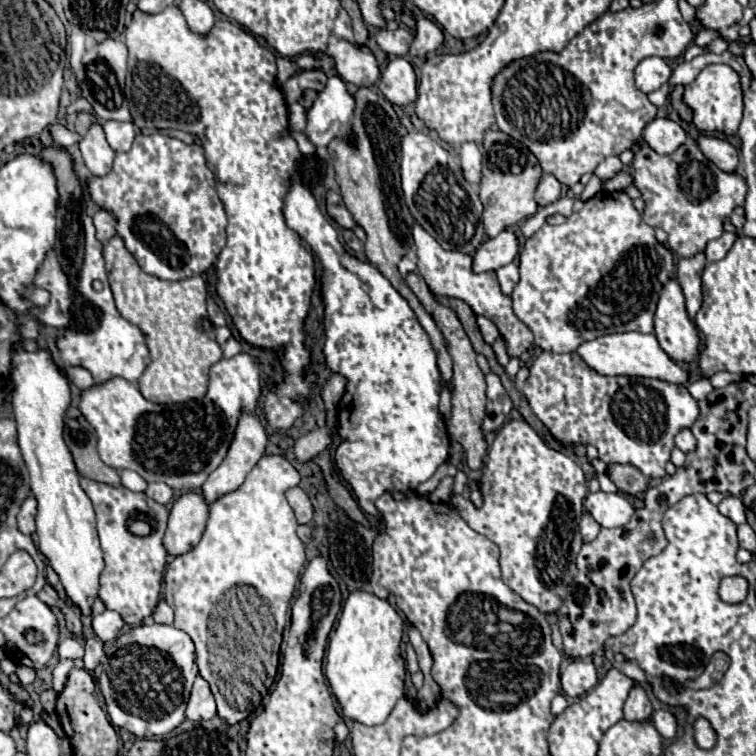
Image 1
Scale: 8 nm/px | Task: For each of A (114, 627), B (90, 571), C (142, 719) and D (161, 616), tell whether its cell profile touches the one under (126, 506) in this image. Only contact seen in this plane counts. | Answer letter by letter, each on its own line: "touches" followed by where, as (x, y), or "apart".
A: touches (119, 615)
B: touches (96, 532)
C: touches (138, 625)
D: touches (154, 609)

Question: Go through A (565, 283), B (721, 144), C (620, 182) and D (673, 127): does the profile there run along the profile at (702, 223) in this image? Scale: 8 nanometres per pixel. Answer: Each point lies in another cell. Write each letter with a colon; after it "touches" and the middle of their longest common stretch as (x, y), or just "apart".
A: touches (645, 222)
B: touches (713, 161)
C: touches (632, 175)
D: touches (670, 153)

